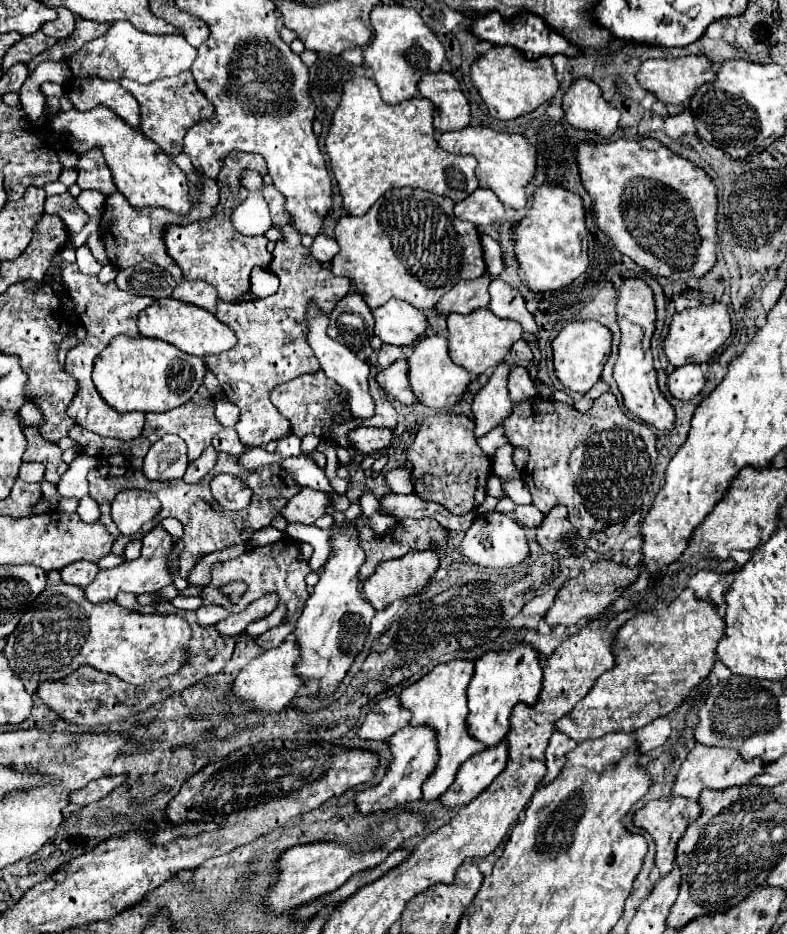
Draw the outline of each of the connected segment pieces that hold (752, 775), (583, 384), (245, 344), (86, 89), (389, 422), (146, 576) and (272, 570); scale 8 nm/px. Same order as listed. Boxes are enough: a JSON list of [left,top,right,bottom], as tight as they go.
[[672,743,766,799],[552,321,612,395],[206,183,350,447],[66,77,140,129],[356,385,396,429],[84,525,174,603],[202,537,308,621]]

